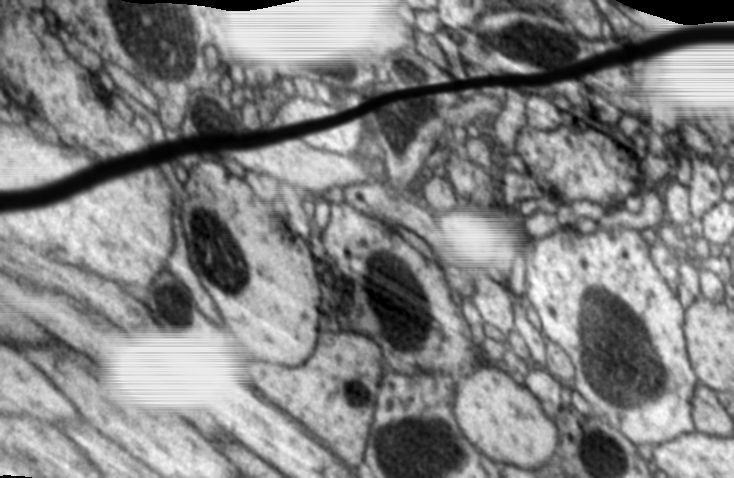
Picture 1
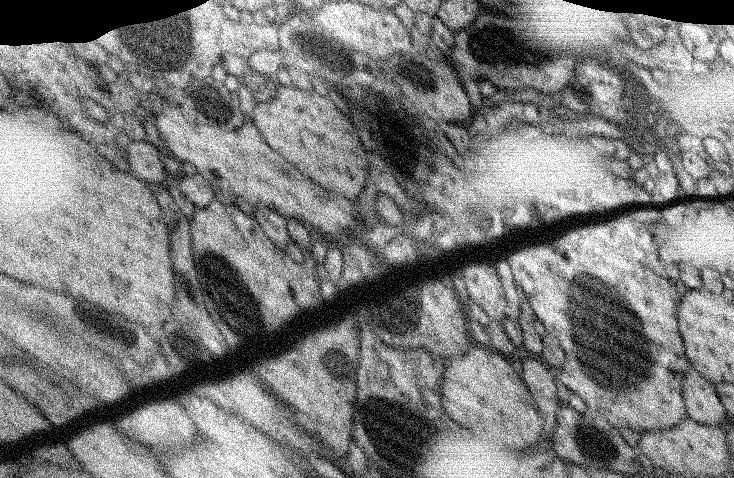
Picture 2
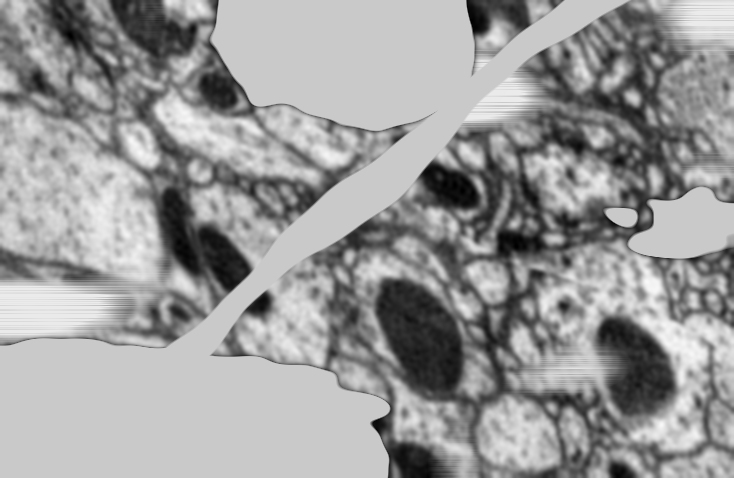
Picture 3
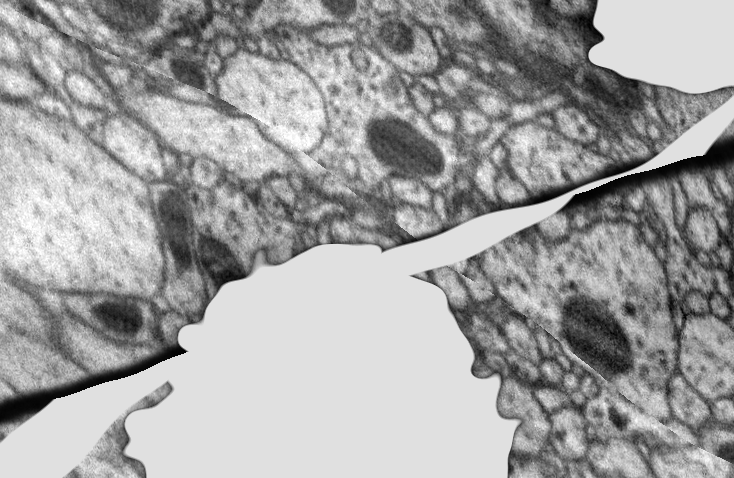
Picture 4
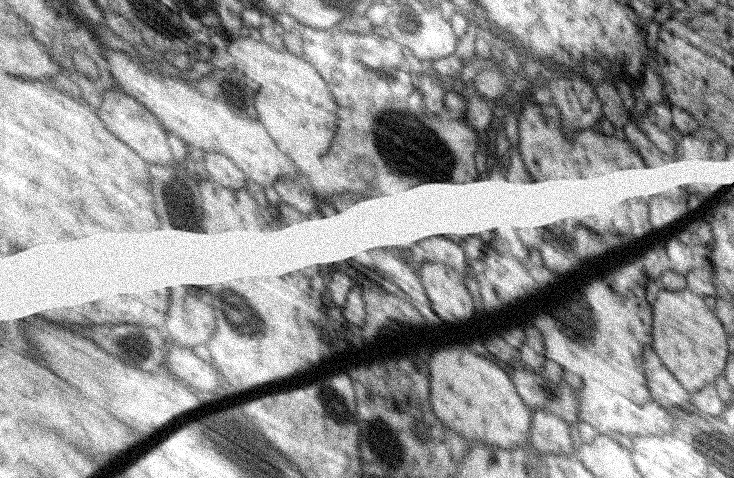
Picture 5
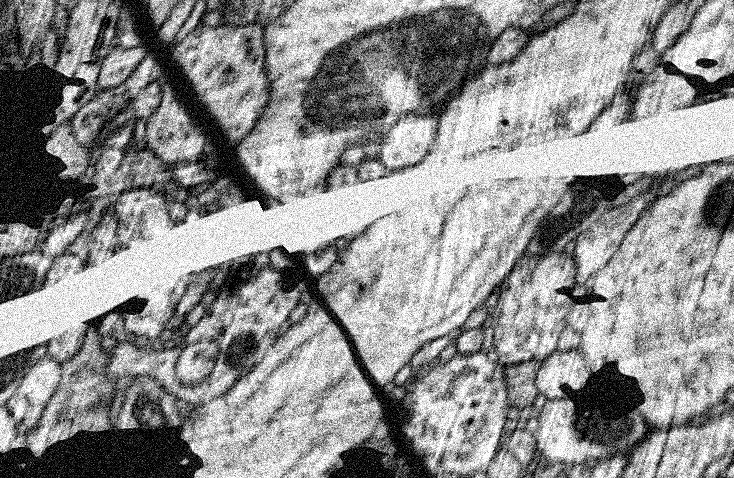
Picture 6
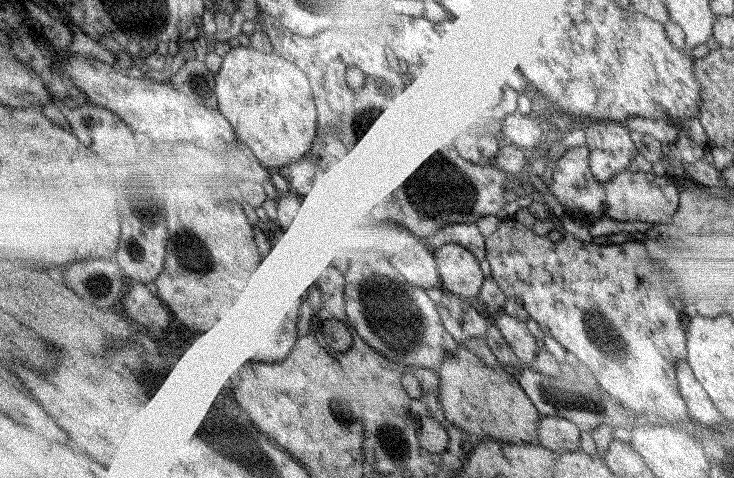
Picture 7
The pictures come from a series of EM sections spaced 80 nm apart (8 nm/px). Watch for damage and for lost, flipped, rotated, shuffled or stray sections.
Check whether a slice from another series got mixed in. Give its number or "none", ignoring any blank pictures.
6

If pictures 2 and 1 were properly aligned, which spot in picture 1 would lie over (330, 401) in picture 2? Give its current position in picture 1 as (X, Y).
(338, 424)

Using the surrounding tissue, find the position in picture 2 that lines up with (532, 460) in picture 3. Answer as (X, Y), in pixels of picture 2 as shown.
(496, 417)

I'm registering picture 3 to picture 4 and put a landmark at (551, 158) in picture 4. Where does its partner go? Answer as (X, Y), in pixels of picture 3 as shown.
(571, 173)

